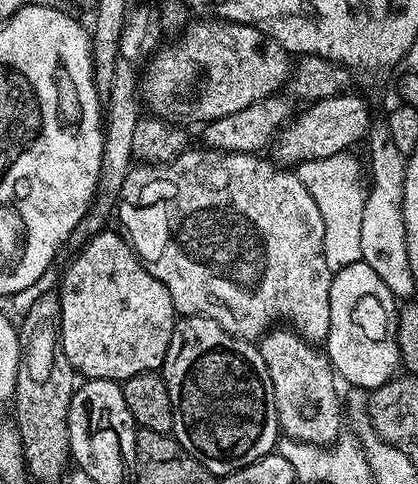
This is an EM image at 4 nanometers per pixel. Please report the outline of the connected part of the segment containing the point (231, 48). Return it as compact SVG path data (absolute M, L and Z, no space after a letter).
M204 17L196 22L200 23L189 22L175 36L176 43L168 43L165 47L158 48L153 53L152 60L150 55L139 72L139 98L147 110L148 107L152 110L149 112L155 118L173 125L204 125L210 119L226 117L226 113L238 113L238 109L246 109L246 105L254 105L254 101L262 101L277 94L287 84L294 63L288 50L278 45L278 41L264 35L257 27L245 23L226 23L215 17Z

